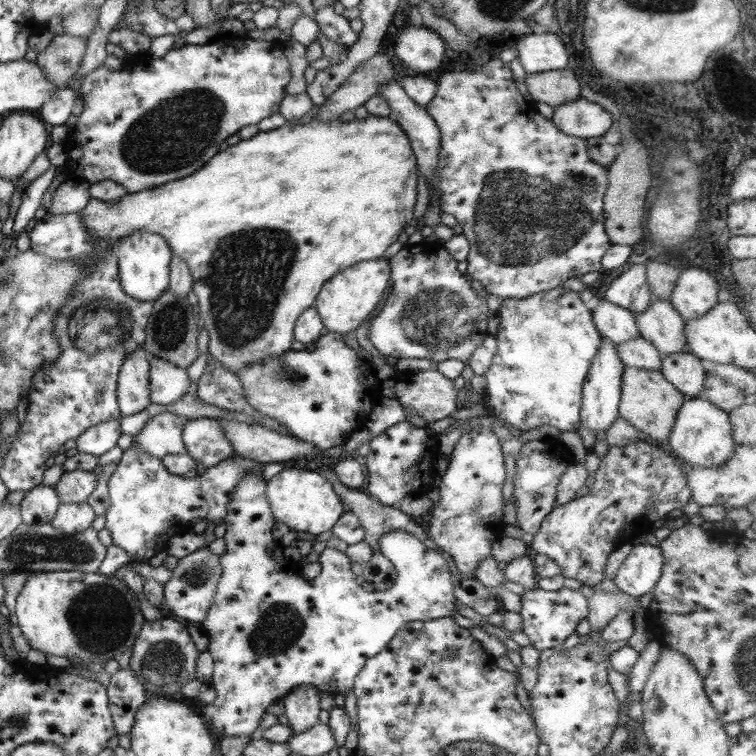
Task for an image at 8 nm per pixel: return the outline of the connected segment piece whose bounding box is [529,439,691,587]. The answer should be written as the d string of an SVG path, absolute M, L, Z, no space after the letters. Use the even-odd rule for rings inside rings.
M641 439L623 448L608 448L588 490L581 497L555 505L539 524L539 530L532 534L529 544L533 553L553 560L565 580L575 579L588 587L595 587L606 578L607 556L614 548L649 533L655 520L666 518L671 510L681 509L691 496L678 462L664 450L654 448L651 440Z

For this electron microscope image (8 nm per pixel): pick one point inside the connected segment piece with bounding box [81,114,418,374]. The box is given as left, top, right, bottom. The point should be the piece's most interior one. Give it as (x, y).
(268, 203)

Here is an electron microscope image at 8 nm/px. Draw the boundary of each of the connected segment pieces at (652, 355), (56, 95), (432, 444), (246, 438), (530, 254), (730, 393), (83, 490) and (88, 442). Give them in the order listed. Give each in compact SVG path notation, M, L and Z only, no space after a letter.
M640 337L615 345L621 363L628 368L660 371L661 355Z
M65 87L51 92L48 100L38 109L37 116L48 127L61 126L71 116L71 108L76 99L76 92Z
M395 423L368 442L369 451L363 468L367 474L367 490L371 499L383 506L397 506L398 500L407 495L423 495L437 478L435 460L440 456L437 438L425 427L414 427L411 423Z
M215 418L224 428L234 453L264 465L296 458L313 458L319 451L315 446L270 430L263 425L246 424L226 418Z
M492 59L487 66L472 67L467 64L453 65L445 69L435 81L435 96L425 106L425 111L439 127L439 152L437 152L437 168L433 187L439 193L439 209L445 214L454 216L461 226L461 235L469 242L469 252L466 256L466 270L463 273L469 280L477 280L482 288L496 296L501 304L510 299L523 299L535 293L559 287L573 276L581 276L585 272L602 271L600 264L603 252L610 246L609 239L604 233L604 212L602 209L605 189L607 189L607 169L591 160L585 148L585 139L563 134L550 120L541 116L532 106L532 102L520 92L512 78L507 63L500 59Z
M707 372L705 374L703 391L701 391L702 398L707 399L723 412L731 412L733 408L737 408L739 404L748 400L743 391L738 390L729 382L723 381L712 373Z
M74 470L63 472L59 480L53 484L53 489L59 497L59 503L81 503L87 500L95 488L97 475L93 471Z
M109 419L86 430L76 439L78 453L101 456L116 446L117 439L122 435L119 419Z

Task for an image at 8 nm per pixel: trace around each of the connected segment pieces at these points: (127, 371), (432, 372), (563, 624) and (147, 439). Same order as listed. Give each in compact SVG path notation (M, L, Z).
M142 348L129 352L118 371L116 399L122 416L133 416L149 406L149 354Z
M434 367L424 371L411 374L399 373L400 378L396 379L393 386L395 398L403 412L406 414L406 409L411 409L417 416L421 416L425 422L435 422L442 418L448 418L457 410L455 399L457 389L454 388L453 382L442 376Z
M565 586L554 590L546 591L539 589L524 591L519 596L521 608L521 632L531 641L531 646L541 652L548 648L558 648L567 636L575 633L575 627L582 618L587 618L588 602L585 596L578 590Z
M162 411L153 416L143 429L133 436L129 448L161 460L165 455L187 454L182 442L183 418Z

